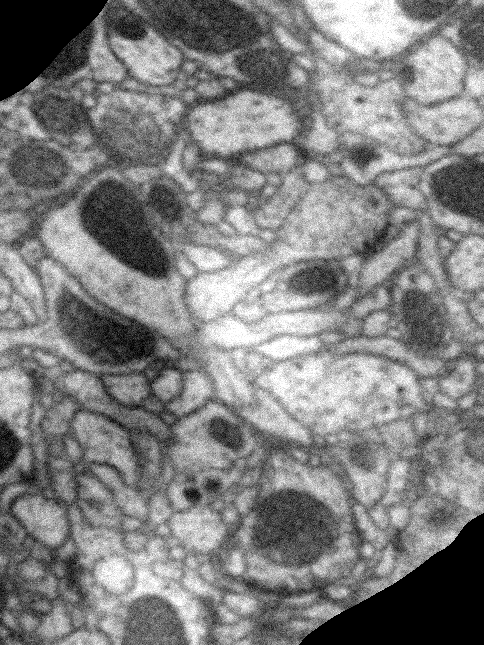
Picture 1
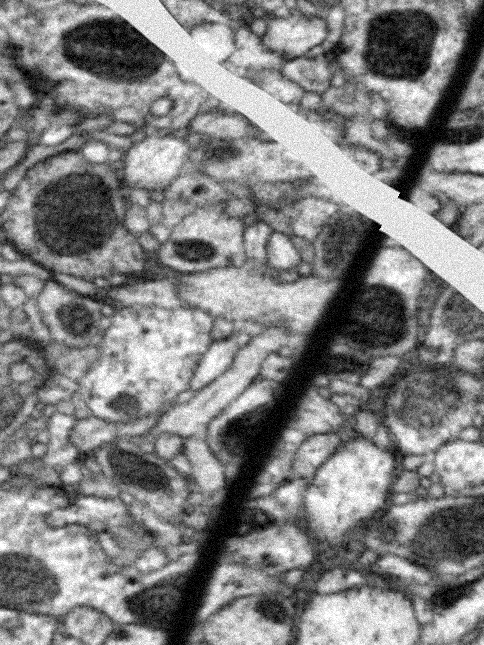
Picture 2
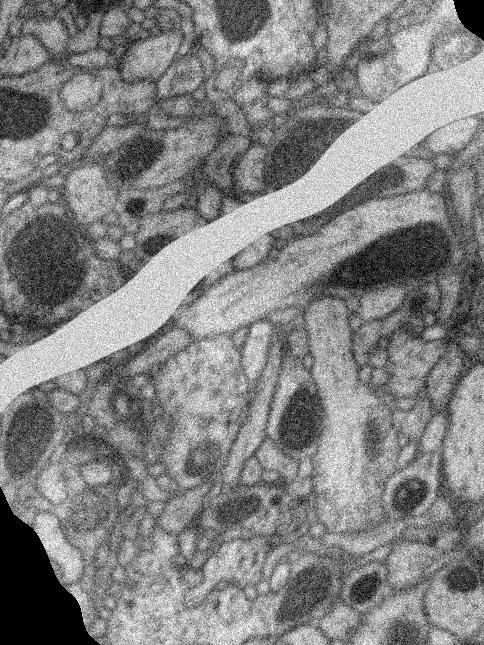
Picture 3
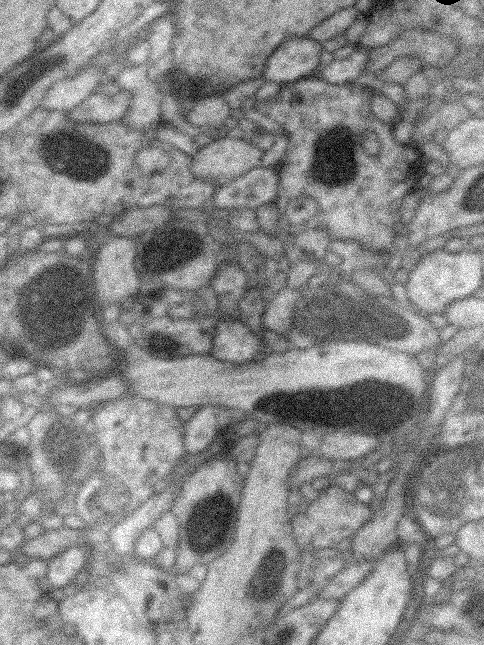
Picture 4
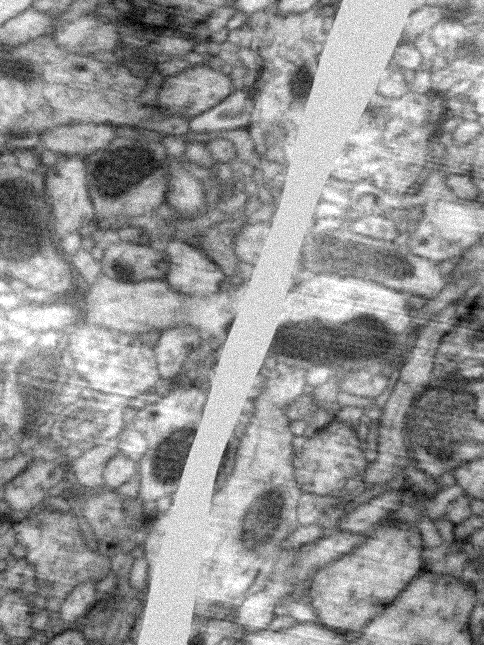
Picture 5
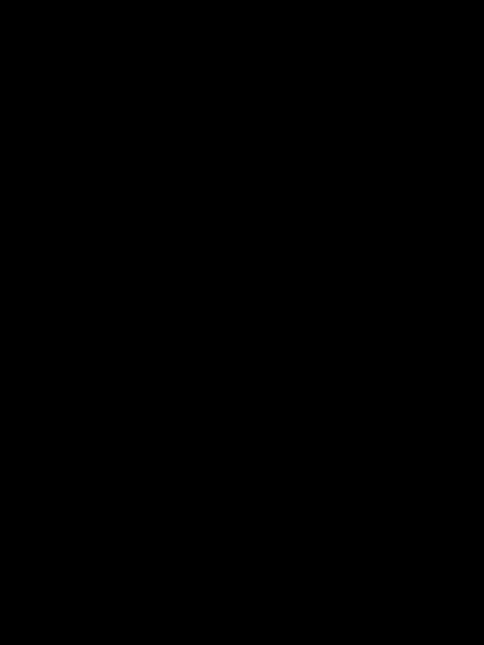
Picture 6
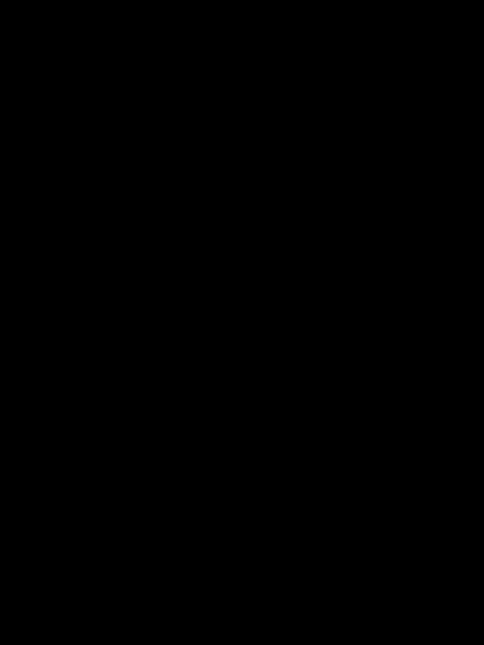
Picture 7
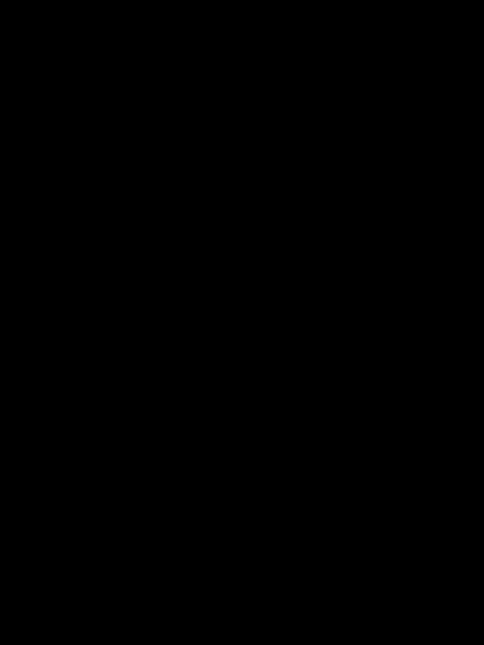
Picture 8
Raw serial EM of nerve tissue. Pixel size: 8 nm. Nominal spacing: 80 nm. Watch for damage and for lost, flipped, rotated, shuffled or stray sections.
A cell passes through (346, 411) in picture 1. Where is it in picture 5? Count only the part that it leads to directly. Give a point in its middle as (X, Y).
(117, 366)

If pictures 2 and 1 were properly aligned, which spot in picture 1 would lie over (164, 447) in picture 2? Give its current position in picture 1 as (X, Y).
(385, 315)

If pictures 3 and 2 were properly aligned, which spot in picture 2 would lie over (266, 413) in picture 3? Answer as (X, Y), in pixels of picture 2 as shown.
(210, 411)

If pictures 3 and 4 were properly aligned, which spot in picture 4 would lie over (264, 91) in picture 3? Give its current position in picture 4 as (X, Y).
(320, 244)

